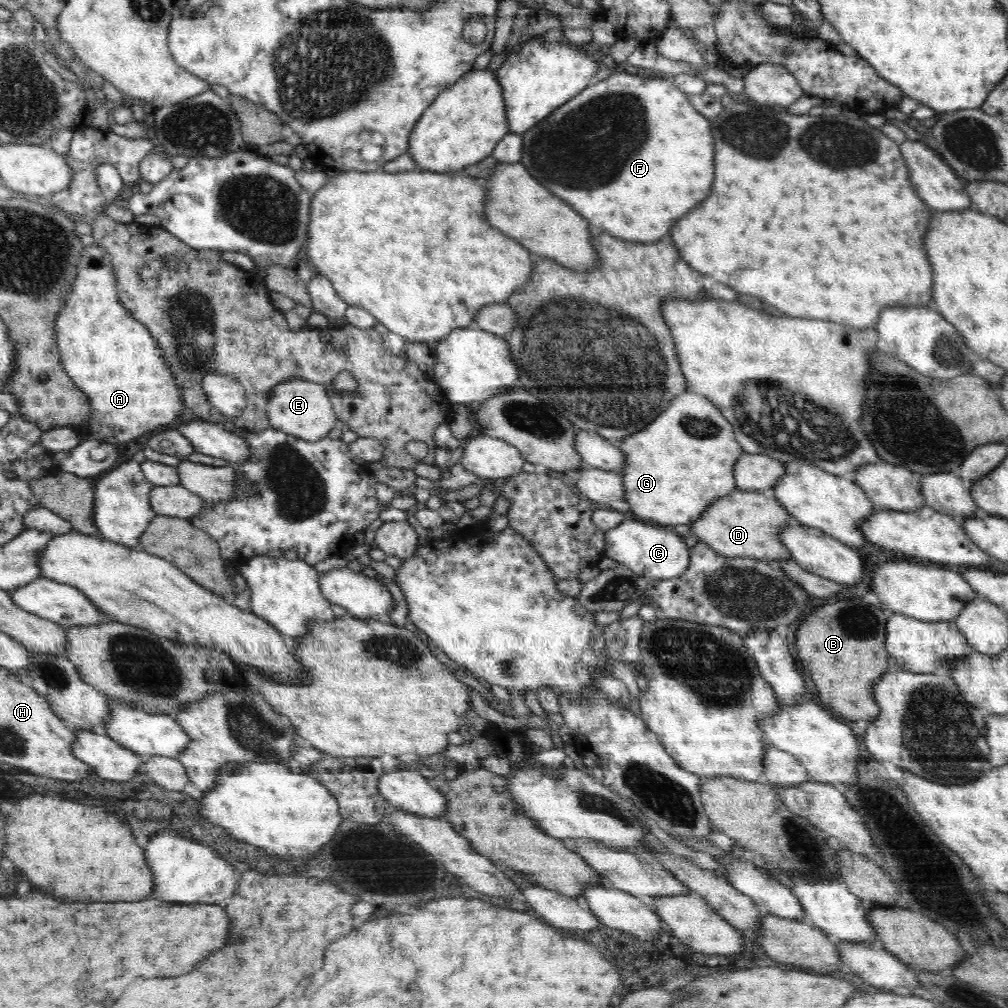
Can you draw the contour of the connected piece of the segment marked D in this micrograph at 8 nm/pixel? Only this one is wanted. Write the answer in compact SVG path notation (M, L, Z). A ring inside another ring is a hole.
M737 488L712 502L702 516L696 522L692 522L691 533L720 555L776 562L790 558L789 551L780 541L780 530L792 524L797 524L797 520L778 502L772 488L764 491Z

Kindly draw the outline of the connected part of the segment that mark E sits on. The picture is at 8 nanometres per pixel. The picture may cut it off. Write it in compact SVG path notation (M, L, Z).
M292 378L274 386L265 412L270 426L308 442L326 438L330 430L338 426L337 416L327 395L327 388L303 378Z

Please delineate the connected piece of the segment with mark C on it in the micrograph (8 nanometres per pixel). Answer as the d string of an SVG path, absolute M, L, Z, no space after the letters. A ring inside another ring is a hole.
M626 520L616 528L605 531L604 544L605 557L628 566L629 570L638 576L643 576L647 582L652 579L680 577L685 574L684 572L690 565L690 550L684 537L672 530L664 530L660 526L644 524L638 520L634 520L634 522Z

